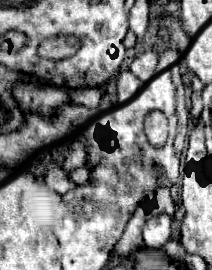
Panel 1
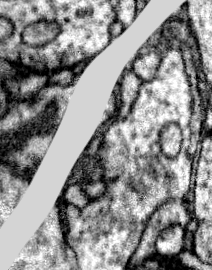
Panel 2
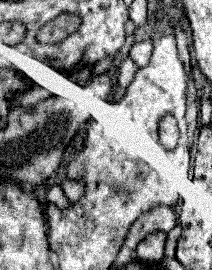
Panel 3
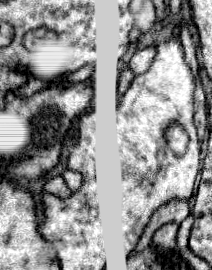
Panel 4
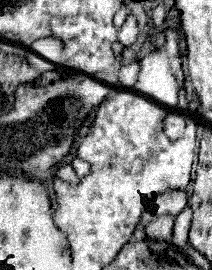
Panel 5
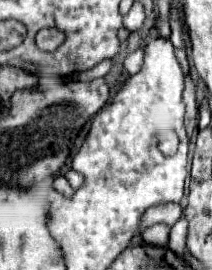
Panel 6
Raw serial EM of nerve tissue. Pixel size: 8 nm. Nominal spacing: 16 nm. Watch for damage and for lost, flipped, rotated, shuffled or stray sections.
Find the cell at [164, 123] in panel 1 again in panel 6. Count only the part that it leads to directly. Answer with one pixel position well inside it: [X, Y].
[169, 142]

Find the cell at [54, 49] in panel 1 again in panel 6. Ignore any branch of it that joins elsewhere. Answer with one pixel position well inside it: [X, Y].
[46, 40]

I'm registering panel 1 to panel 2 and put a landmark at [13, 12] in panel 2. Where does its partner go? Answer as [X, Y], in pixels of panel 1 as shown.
[30, 24]

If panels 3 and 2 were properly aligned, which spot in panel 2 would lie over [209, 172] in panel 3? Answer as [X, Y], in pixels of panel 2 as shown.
[211, 179]

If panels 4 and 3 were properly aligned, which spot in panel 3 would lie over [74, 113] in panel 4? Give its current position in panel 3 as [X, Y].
[85, 117]

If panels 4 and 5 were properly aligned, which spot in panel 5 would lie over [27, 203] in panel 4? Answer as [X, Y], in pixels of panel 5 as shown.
[42, 193]

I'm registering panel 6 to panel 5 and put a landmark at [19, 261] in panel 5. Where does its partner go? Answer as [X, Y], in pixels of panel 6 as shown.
[17, 266]

